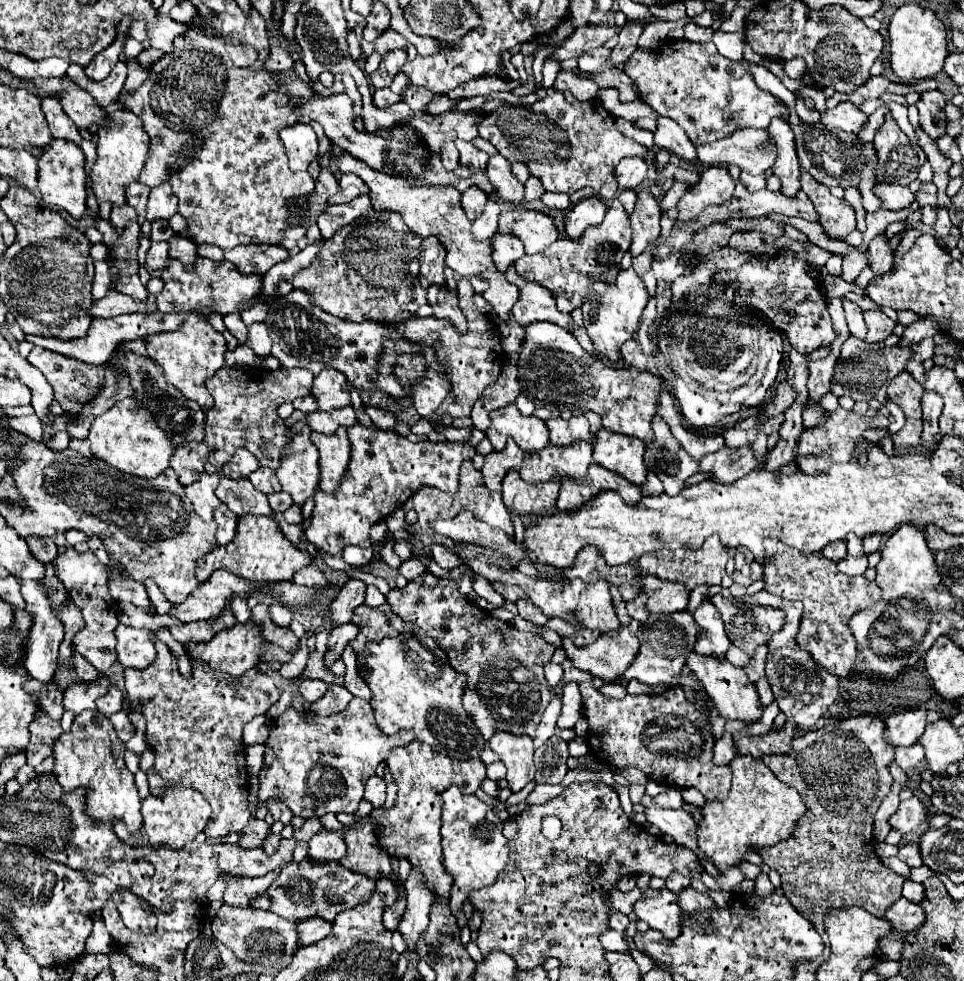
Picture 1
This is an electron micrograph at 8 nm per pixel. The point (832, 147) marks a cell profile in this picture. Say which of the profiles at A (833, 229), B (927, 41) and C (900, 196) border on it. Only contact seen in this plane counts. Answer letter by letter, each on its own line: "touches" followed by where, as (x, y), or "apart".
A: touches (815, 178)
B: apart
C: touches (877, 196)

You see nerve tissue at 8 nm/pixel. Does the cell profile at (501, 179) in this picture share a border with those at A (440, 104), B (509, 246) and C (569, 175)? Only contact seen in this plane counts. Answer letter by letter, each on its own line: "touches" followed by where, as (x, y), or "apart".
A: apart
B: apart
C: touches (505, 158)

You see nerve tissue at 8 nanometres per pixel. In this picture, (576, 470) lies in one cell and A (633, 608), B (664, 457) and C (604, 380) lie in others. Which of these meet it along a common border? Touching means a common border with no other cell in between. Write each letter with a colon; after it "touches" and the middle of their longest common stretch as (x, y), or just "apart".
A: apart
B: apart
C: apart

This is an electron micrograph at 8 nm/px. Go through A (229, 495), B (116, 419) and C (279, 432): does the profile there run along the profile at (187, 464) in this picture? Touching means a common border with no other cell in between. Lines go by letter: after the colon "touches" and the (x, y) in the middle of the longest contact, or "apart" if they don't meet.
A: apart
B: touches (169, 459)
C: touches (207, 455)

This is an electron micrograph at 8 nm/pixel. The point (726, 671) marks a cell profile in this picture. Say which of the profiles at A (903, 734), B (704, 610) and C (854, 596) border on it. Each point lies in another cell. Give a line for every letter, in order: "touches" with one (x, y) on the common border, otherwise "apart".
A: apart
B: touches (709, 656)
C: apart

